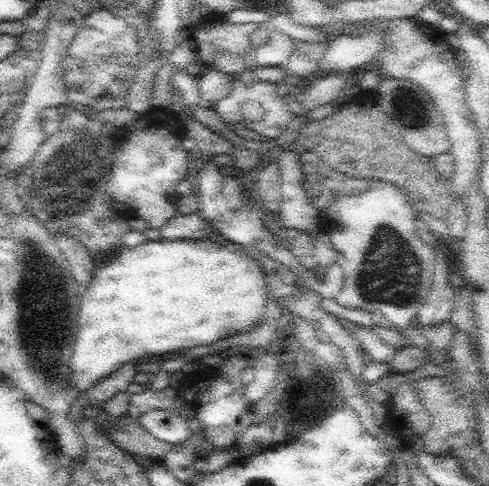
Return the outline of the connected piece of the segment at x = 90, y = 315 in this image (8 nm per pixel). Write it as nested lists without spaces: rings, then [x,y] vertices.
[[[148,238],[140,246],[134,248],[121,247],[117,252],[107,258],[104,262],[99,263],[96,267],[95,275],[87,286],[86,294],[80,296],[81,307],[79,308],[79,334],[73,348],[71,367],[69,370],[69,386],[79,390],[84,396],[84,392],[94,388],[105,376],[118,370],[119,366],[128,361],[139,359],[140,357],[151,357],[154,354],[164,354],[165,352],[188,352],[184,348],[194,348],[194,346],[208,346],[219,340],[227,339],[238,333],[250,333],[254,330],[262,316],[264,316],[264,304],[269,299],[269,288],[266,282],[265,270],[263,264],[254,257],[251,257],[246,251],[241,251],[234,245],[221,245],[216,241],[206,239],[178,239],[168,240],[167,238]]]

